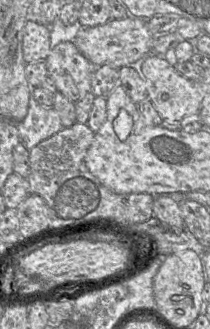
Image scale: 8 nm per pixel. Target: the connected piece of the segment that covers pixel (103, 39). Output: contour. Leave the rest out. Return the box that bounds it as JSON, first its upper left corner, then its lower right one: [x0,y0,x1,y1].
[73,16,153,68]

